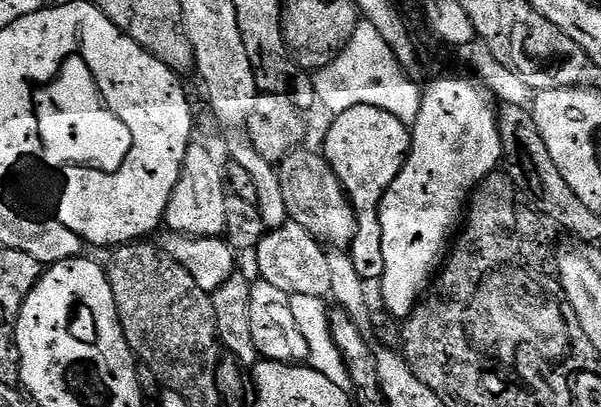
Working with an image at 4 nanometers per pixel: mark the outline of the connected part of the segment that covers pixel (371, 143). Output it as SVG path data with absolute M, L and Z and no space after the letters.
M369 105L350 107L350 111L337 113L331 120L322 155L330 163L334 175L338 175L344 194L356 212L356 237L350 246L354 271L358 271L364 282L376 283L384 276L380 204L390 183L398 179L398 171L402 171L406 163L412 135L402 119Z

